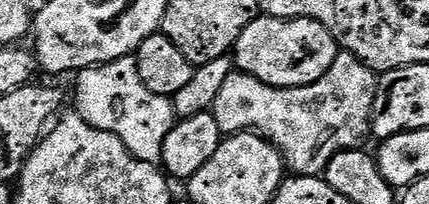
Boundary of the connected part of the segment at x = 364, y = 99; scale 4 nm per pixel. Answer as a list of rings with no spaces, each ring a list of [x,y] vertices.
[[[340,51],[324,76],[300,88],[274,88],[249,74],[232,70],[221,85],[217,102],[213,102],[210,112],[213,118],[217,118],[217,126],[225,134],[253,131],[258,136],[264,136],[283,155],[284,165],[294,175],[322,177],[323,171],[337,154],[359,148],[362,140],[371,136],[371,107],[378,85],[379,76],[373,69],[362,64],[352,52]]]

